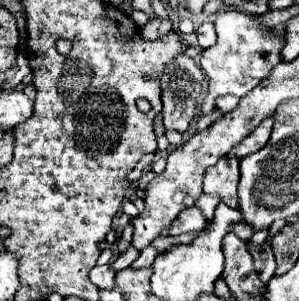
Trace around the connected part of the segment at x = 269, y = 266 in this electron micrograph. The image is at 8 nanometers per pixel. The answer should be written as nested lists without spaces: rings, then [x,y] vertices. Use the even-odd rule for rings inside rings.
[[[249,242],[249,252],[251,252],[253,260],[255,260],[255,272],[259,274],[259,278],[263,282],[269,282],[275,276],[275,268],[277,268],[271,246],[269,244],[255,246],[255,244]]]

